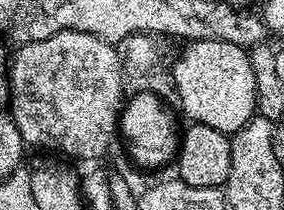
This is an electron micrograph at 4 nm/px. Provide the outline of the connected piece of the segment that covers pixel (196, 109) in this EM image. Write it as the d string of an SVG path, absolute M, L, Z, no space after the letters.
M219 40L189 42L186 50L177 58L177 64L171 68L171 77L175 94L181 97L181 106L193 117L194 123L210 126L219 132L232 136L236 130L246 126L257 114L257 89L255 72L251 68L249 50L243 46L227 44Z

